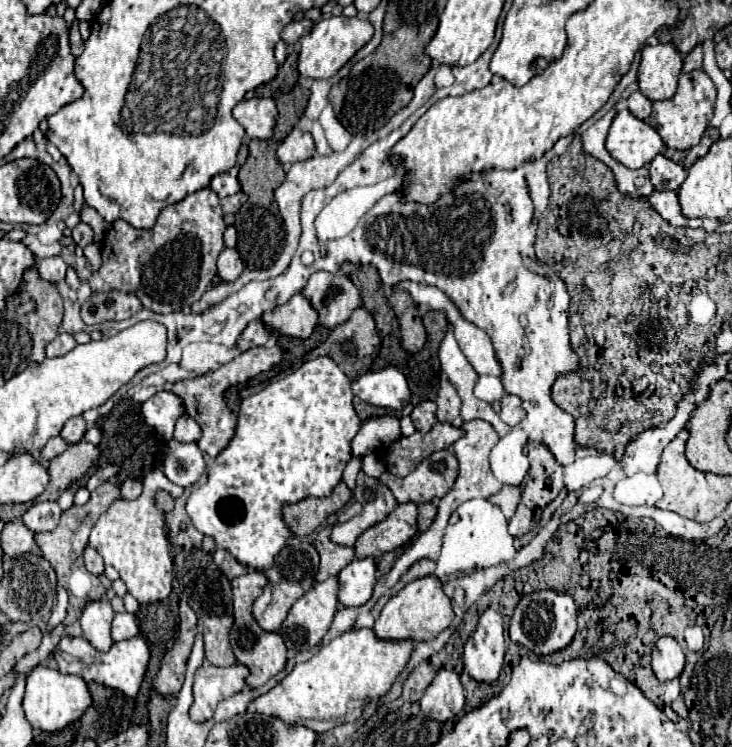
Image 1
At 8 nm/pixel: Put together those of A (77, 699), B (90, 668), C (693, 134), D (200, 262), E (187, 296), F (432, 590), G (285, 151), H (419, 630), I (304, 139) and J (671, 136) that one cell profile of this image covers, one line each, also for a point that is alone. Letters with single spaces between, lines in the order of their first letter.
A
B
C J
D E
F H
G I

